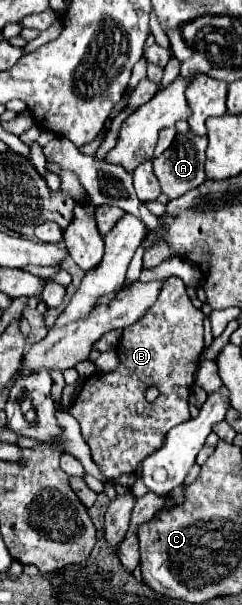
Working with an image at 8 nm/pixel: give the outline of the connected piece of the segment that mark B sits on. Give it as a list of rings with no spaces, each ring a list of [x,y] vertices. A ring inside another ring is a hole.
[[[178,278],[164,280],[154,306],[130,328],[124,330],[116,348],[120,366],[114,372],[86,378],[68,414],[80,424],[82,436],[92,450],[92,460],[108,478],[134,474],[144,458],[162,448],[170,428],[190,420],[188,394],[198,370],[198,358],[204,346],[204,314],[190,304],[186,286]],[[154,384],[160,390],[158,400],[146,402],[144,390]]]

